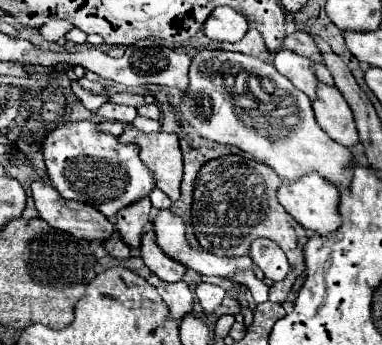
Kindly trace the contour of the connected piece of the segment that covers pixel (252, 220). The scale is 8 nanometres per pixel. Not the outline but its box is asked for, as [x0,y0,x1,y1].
[193,157,311,303]

